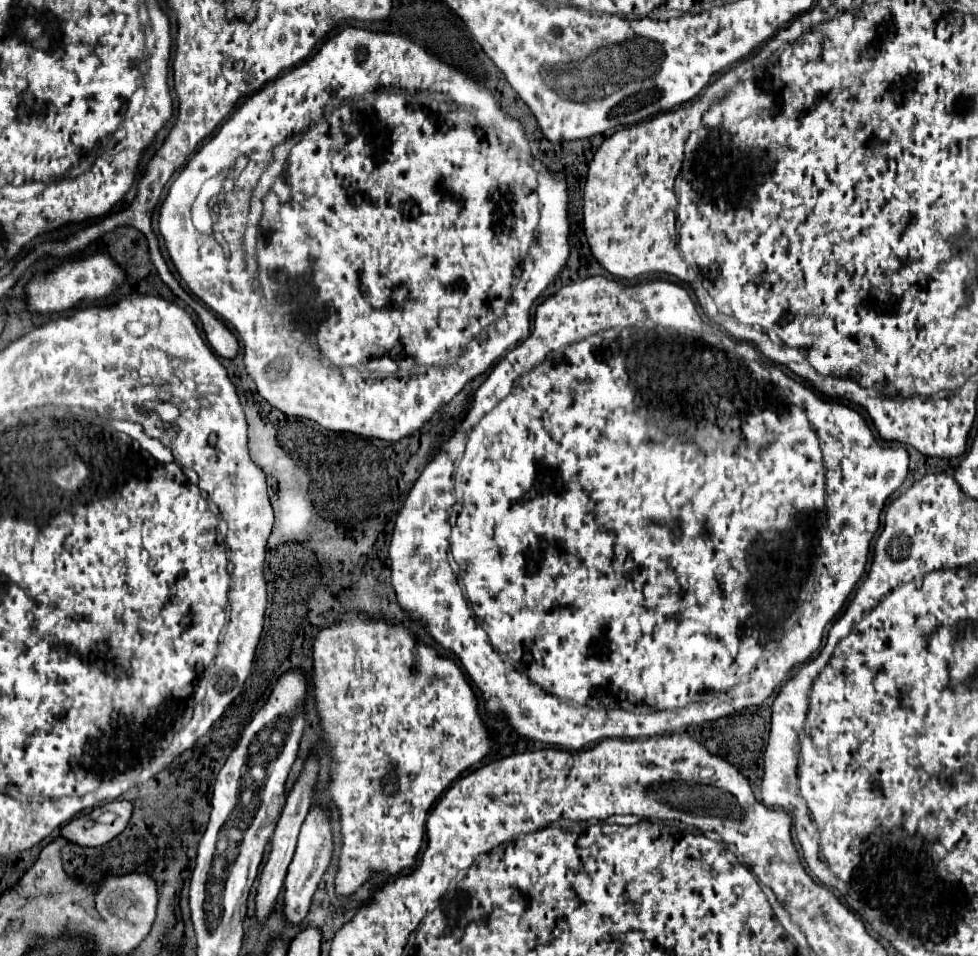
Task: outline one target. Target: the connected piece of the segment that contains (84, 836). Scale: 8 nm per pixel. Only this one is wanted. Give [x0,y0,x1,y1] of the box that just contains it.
[61,799,133,847]

